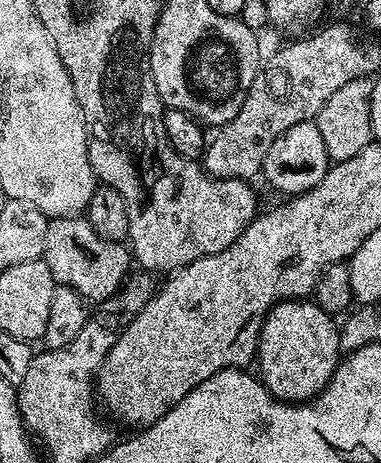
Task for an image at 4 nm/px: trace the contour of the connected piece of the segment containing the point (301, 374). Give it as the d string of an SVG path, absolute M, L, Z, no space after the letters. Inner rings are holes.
M315 300L279 301L264 317L256 344L258 376L278 401L310 401L328 386L342 360L339 328L333 314L316 305Z

